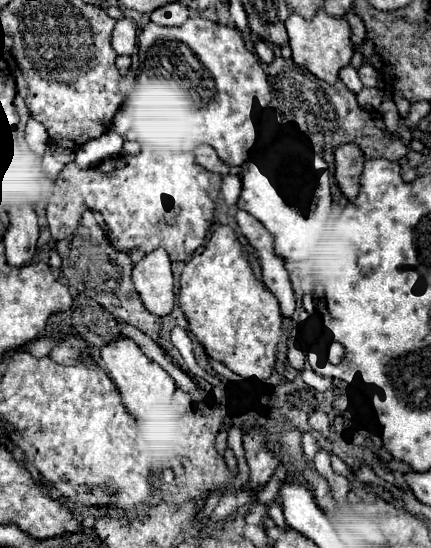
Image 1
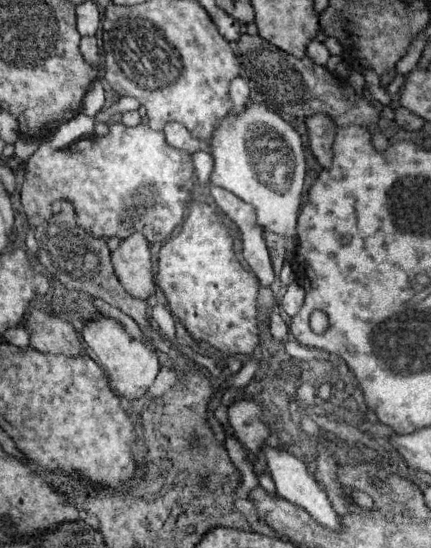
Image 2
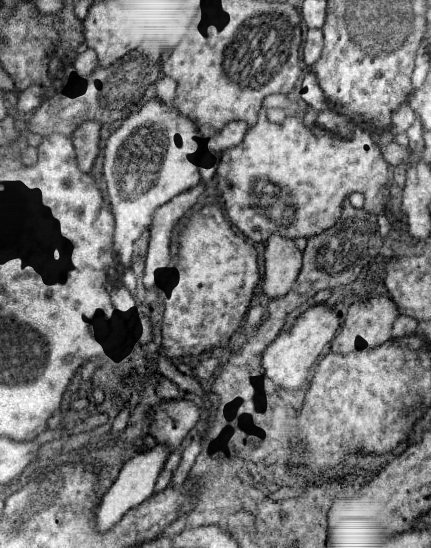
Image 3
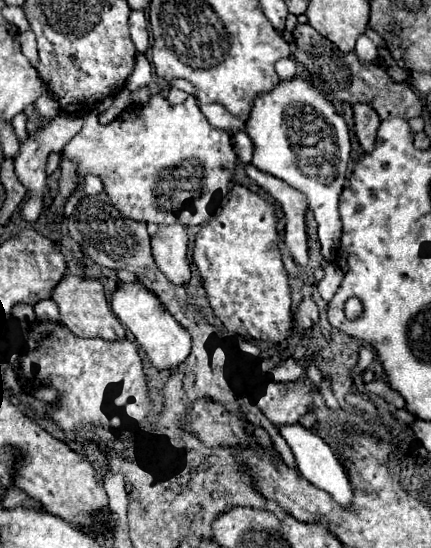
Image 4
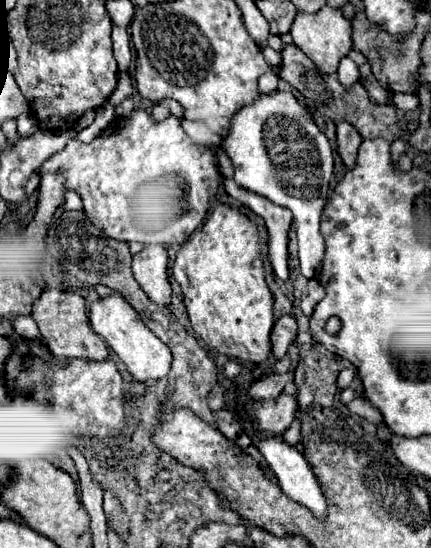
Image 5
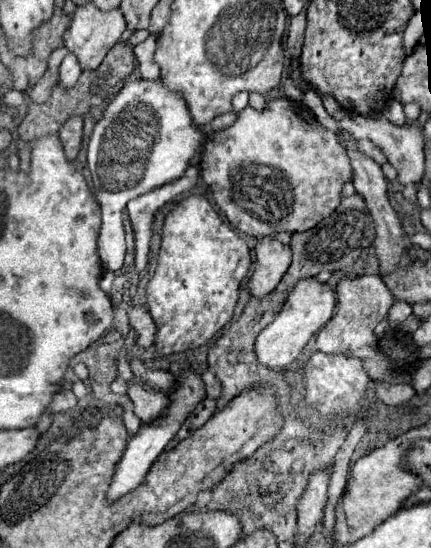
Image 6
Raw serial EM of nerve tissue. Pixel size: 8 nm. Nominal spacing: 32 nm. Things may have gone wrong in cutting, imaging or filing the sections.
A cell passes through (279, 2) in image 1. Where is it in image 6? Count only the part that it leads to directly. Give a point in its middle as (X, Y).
(137, 4)

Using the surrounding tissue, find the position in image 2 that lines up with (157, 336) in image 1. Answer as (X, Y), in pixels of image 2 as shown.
(138, 317)

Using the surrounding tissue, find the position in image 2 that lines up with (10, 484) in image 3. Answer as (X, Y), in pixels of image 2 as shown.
(417, 472)

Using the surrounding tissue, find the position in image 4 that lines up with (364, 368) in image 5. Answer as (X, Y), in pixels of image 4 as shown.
(385, 350)

